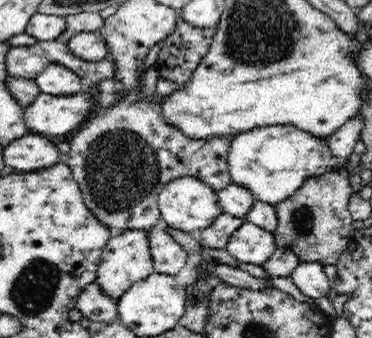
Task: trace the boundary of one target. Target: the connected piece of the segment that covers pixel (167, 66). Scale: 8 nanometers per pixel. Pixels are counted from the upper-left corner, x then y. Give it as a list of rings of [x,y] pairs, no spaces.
[[[181,19],[173,33],[170,33],[159,43],[158,59],[153,65],[153,68],[158,72],[158,79],[170,80],[177,85],[183,85],[191,79],[197,65],[208,51],[215,31],[216,27],[195,27]]]

